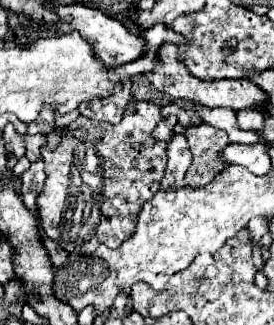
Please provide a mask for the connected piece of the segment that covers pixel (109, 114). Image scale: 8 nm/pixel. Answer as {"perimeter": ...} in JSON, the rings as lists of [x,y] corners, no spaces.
{"perimeter":[[[125,79],[123,89],[119,93],[113,93],[103,99],[93,99],[93,101],[83,101],[79,105],[81,115],[95,119],[95,121],[107,121],[107,123],[119,123],[125,111],[125,105],[131,99],[131,79]]]}

